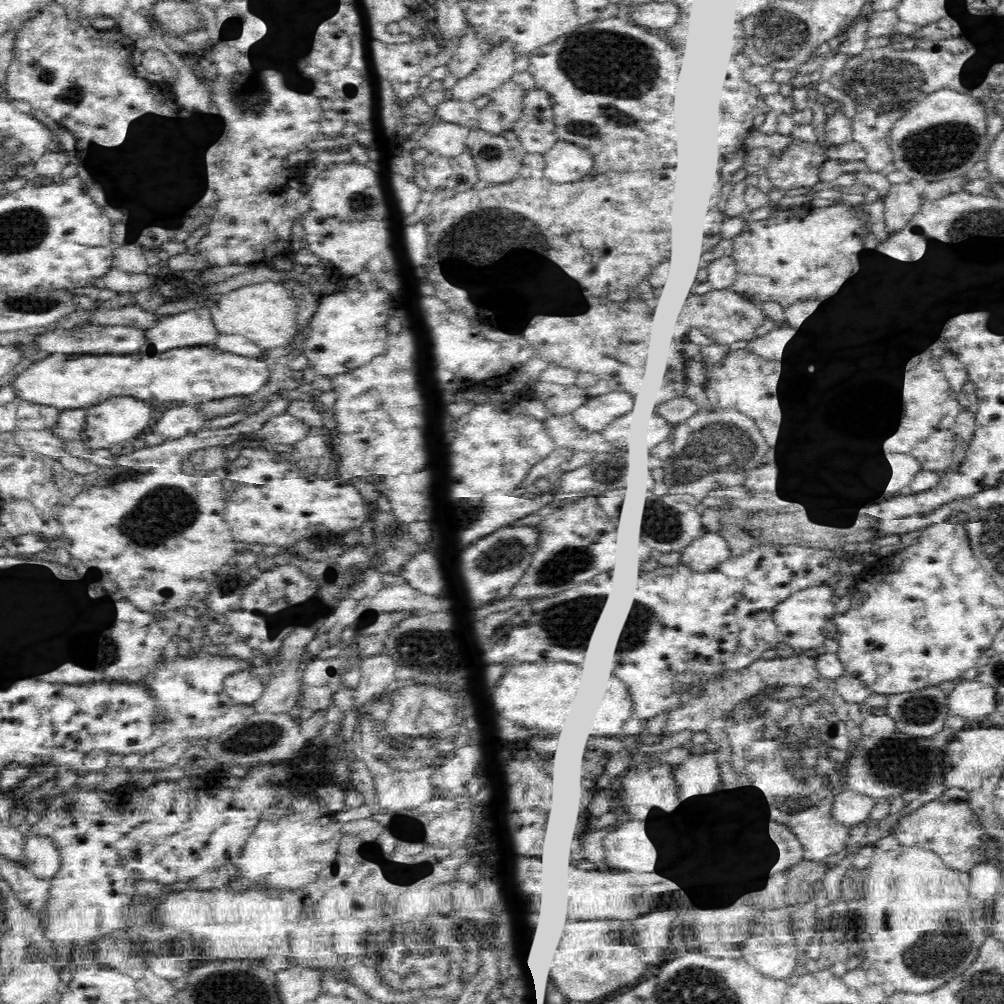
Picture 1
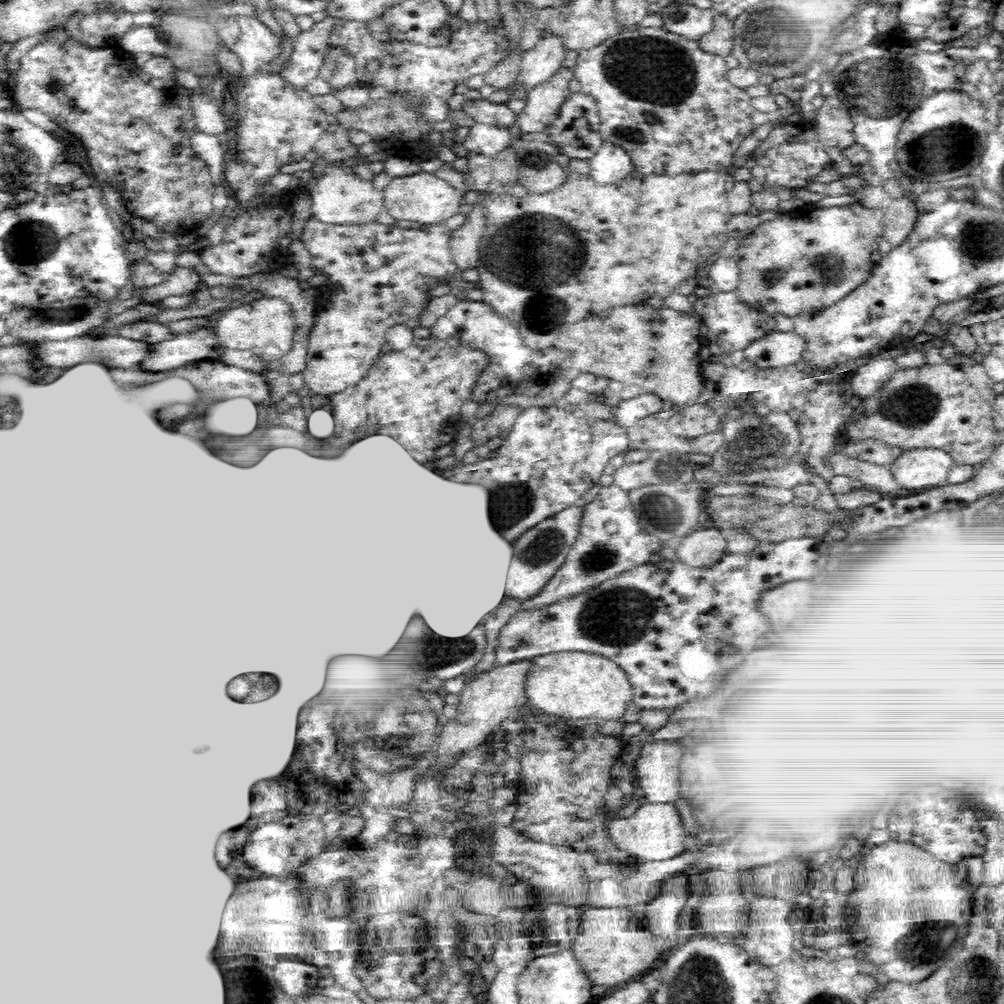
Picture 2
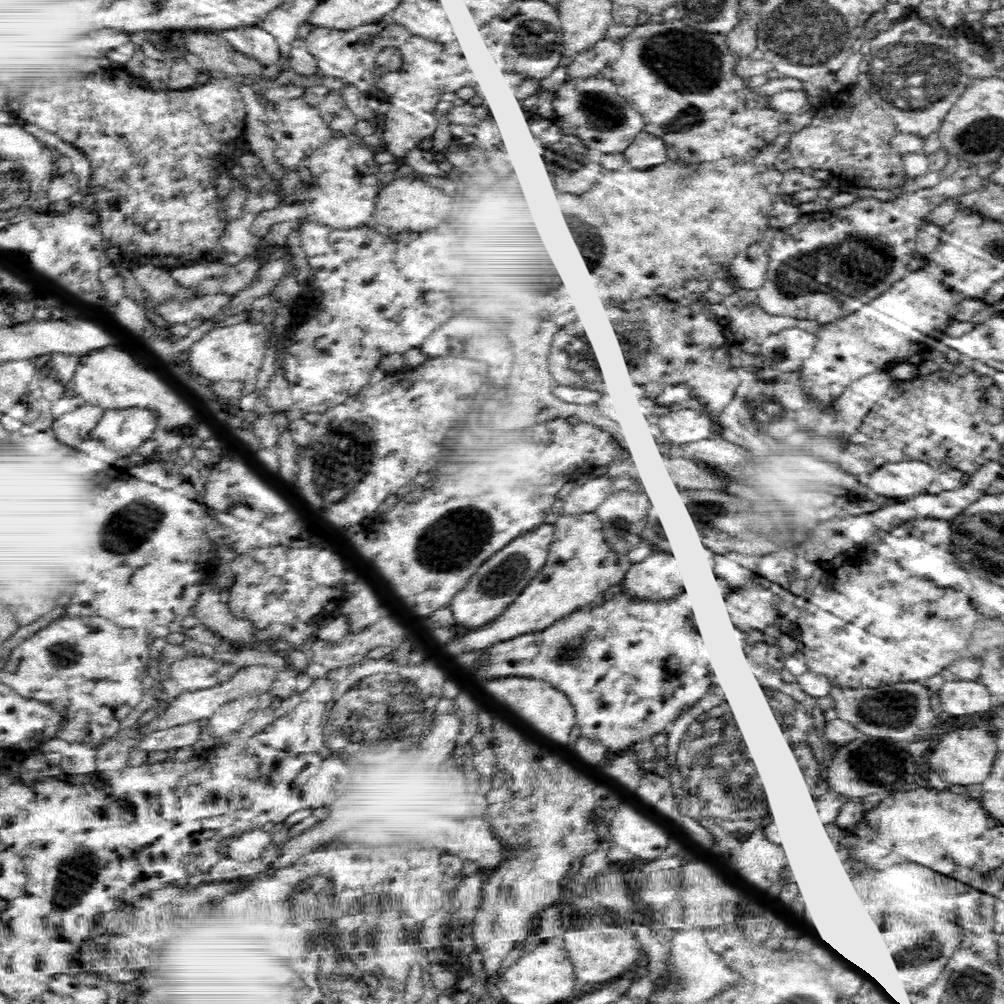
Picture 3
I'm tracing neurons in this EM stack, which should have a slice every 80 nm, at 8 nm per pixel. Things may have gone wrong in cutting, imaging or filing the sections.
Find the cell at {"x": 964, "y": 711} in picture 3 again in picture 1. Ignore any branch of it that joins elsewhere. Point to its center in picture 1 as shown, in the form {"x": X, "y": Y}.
{"x": 972, "y": 700}

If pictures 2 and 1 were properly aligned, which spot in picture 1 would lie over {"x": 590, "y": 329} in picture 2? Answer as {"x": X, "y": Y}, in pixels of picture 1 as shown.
{"x": 551, "y": 326}

